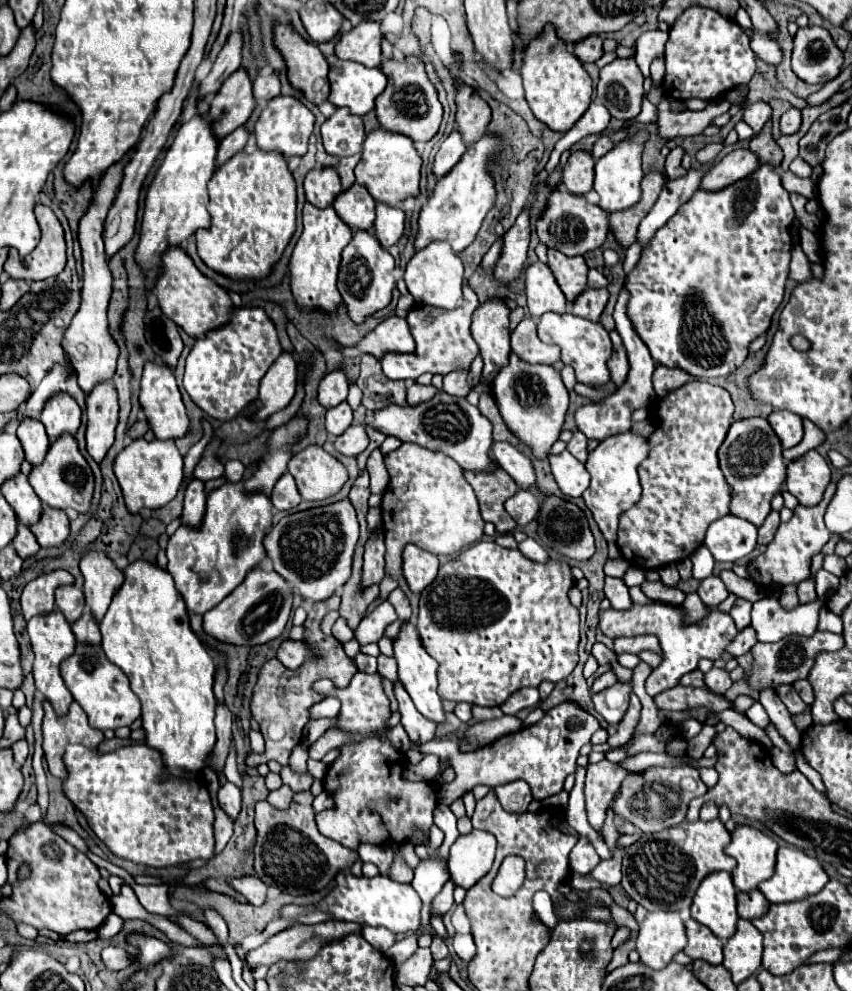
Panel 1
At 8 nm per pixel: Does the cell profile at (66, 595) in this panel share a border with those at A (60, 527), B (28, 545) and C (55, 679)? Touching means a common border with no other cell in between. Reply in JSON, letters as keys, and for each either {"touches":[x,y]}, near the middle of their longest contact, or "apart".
{"A":"apart","B":"apart","C":{"touches":[63,615]}}

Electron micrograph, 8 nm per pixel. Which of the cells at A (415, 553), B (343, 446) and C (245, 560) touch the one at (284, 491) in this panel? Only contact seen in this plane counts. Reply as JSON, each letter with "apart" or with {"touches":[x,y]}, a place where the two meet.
{"A":"apart","B":"apart","C":{"touches":[272,502]}}

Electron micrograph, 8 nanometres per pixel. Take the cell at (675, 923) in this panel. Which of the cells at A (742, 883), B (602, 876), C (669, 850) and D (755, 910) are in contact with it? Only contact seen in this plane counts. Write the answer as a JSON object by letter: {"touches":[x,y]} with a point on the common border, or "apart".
{"A":"apart","B":"apart","C":{"touches":[663,909]},"D":"apart"}

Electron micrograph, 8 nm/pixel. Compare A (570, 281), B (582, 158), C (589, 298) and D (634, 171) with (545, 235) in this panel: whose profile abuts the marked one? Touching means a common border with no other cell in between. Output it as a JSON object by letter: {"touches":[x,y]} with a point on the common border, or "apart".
{"A":{"touches":[564,252]},"B":{"touches":[573,192]},"C":"apart","D":{"touches":[602,208]}}

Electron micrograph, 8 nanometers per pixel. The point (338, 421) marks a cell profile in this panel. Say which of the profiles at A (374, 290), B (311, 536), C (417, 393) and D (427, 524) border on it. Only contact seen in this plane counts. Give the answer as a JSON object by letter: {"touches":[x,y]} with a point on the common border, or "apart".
{"A":"apart","B":"apart","C":"apart","D":"apart"}

